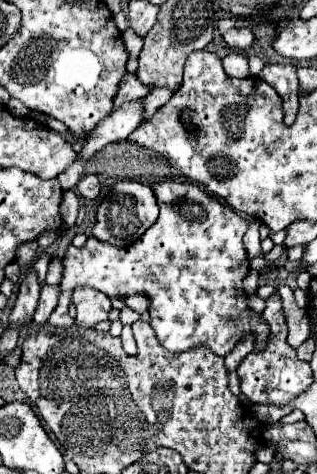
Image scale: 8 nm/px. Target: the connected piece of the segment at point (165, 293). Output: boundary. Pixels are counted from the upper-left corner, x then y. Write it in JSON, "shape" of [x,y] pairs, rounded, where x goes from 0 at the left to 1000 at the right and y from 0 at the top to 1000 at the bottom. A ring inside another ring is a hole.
{"shape":[[[508,384],[508,388],[489,388],[489,392],[483,392],[483,405],[489,405],[489,414],[495,414],[508,451],[502,451],[495,468],[451,494],[451,502],[438,502],[438,511],[413,515],[407,523],[369,523],[369,519],[338,515],[338,511],[312,511],[300,498],[281,498],[281,506],[274,506],[274,515],[268,515],[262,523],[237,523],[230,515],[211,523],[205,544],[199,544],[199,591],[192,591],[186,646],[161,658],[155,684],[161,684],[167,692],[192,692],[192,696],[230,692],[237,673],[218,667],[215,650],[218,637],[224,637],[224,620],[230,620],[230,612],[237,612],[243,603],[287,603],[287,608],[300,608],[300,612],[312,612],[312,616],[331,616],[338,624],[407,624],[407,620],[438,620],[438,616],[451,616],[451,620],[464,620],[470,633],[476,633],[476,646],[470,646],[476,688],[483,688],[483,696],[489,696],[489,705],[495,705],[508,730],[514,730],[521,738],[533,738],[533,743],[584,743],[584,738],[596,738],[596,734],[609,734],[609,730],[647,726],[647,730],[666,734],[685,751],[710,751],[710,747],[729,738],[729,730],[741,730],[741,722],[754,717],[754,709],[760,709],[760,700],[767,700],[767,692],[754,692],[754,684],[767,684],[773,675],[779,675],[779,692],[773,692],[773,696],[798,696],[804,709],[811,709],[811,717],[804,717],[804,738],[830,738],[830,734],[836,734],[836,717],[842,717],[842,684],[823,679],[823,667],[817,667],[817,662],[785,658],[779,637],[773,637],[773,633],[779,633],[779,620],[773,620],[773,612],[767,612],[767,586],[773,586],[779,574],[785,574],[785,544],[779,544],[779,532],[773,532],[773,519],[767,519],[767,494],[779,489],[785,468],[779,468],[773,460],[760,460],[741,443],[729,443],[716,430],[697,430],[685,418],[659,414],[647,401],[634,401],[634,397],[615,392],[615,388]]]}

